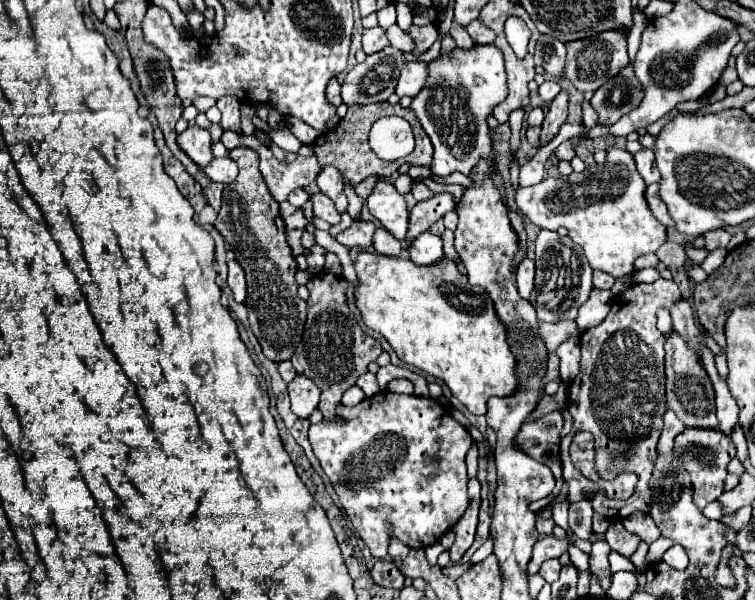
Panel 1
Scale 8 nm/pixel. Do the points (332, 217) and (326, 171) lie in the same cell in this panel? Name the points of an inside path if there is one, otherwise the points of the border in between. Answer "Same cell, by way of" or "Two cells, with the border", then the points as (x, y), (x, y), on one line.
Two cells, with the border (320, 191), (323, 194), (329, 196), (331, 200), (333, 200), (333, 202), (335, 203), (335, 208), (340, 213)

